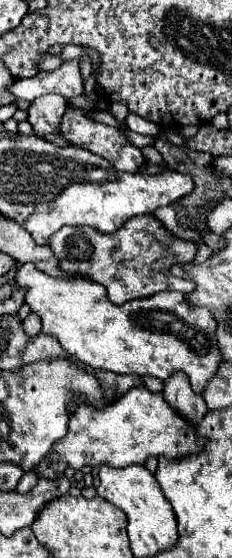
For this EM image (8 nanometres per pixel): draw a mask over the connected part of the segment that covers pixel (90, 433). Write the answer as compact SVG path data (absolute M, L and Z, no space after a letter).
M135 387L105 409L79 405L69 415L69 431L65 439L53 445L51 453L35 467L35 471L39 477L55 479L65 467L81 469L85 465L99 467L103 463L111 467L127 467L133 463L143 465L147 457L163 455L167 459L177 459L189 453L199 453L203 451L203 443L205 441L197 435L197 427L191 427L187 419L175 413L167 399L163 399L163 393Z

